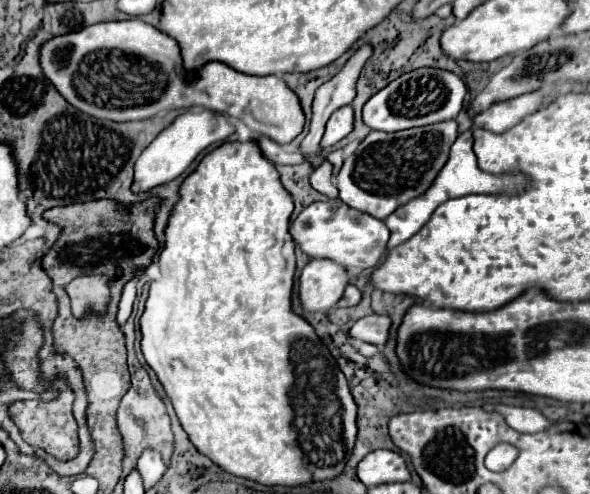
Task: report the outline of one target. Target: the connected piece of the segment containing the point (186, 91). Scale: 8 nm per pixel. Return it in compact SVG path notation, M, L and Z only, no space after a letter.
M122 20L122 22L98 22L98 24L92 24L92 26L86 26L86 28L80 28L78 32L68 32L68 34L60 34L56 38L50 38L46 40L42 46L40 46L40 68L44 72L44 76L54 84L54 88L76 108L76 110L82 110L84 114L92 116L92 118L100 118L100 120L114 120L114 122L126 122L126 120L142 120L142 118L152 118L156 116L158 112L162 110L176 110L176 108L190 108L190 106L204 106L204 108L210 108L210 110L218 110L218 112L224 112L228 110L228 114L236 116L236 118L242 118L242 122L254 132L254 134L260 134L260 136L266 136L278 144L288 144L292 142L304 128L304 122L306 122L306 116L304 116L304 110L300 106L300 100L298 96L288 88L288 84L280 78L280 76L246 76L246 74L238 74L236 70L232 70L230 66L222 64L222 62L210 62L206 64L204 68L200 68L198 72L192 74L192 78L182 70L182 58L180 58L180 50L178 50L178 44L176 40L172 40L170 36L162 34L158 28L142 22L142 20Z

